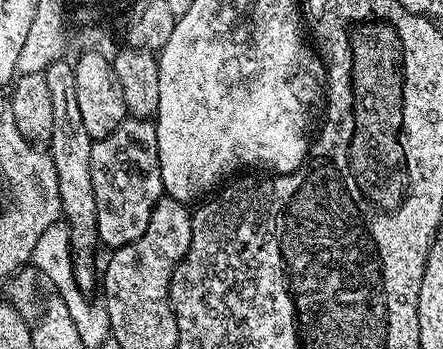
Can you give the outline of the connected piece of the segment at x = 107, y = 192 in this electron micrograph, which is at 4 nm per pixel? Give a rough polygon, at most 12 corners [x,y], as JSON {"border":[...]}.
{"border":[[154,119],[91,145],[95,235],[145,234],[165,195]]}

